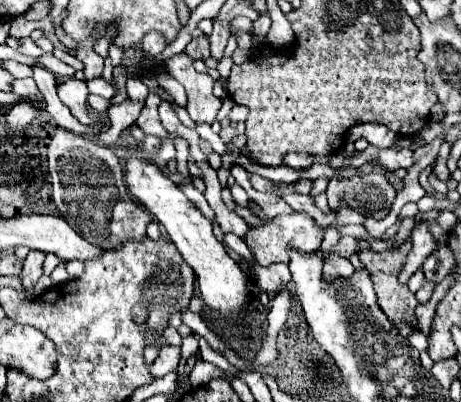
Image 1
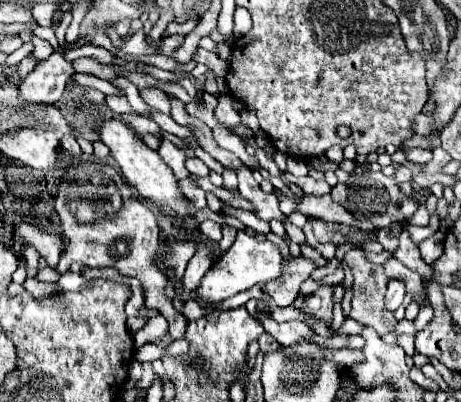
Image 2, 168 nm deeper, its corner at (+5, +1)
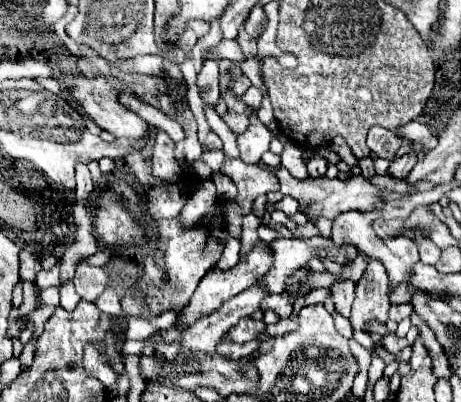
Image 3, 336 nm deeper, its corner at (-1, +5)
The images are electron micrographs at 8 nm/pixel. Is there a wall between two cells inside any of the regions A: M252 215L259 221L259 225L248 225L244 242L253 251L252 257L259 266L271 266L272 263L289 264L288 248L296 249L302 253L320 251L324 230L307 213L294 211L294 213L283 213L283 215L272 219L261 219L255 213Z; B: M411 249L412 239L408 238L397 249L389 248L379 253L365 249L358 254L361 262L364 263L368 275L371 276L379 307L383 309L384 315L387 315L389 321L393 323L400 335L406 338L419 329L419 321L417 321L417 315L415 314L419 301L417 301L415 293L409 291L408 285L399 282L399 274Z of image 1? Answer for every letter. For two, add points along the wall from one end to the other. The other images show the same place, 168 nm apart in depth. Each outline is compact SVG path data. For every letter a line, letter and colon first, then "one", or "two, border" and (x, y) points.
A: one
B: one

